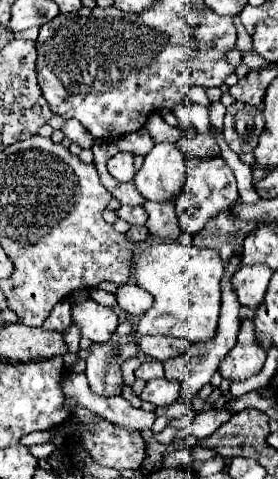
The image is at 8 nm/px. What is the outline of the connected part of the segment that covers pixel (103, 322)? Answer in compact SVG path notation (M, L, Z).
M93 300L73 304L71 314L73 322L81 330L81 336L89 338L91 342L107 342L113 336L115 326L119 324L115 322L115 312L111 308L105 308Z

